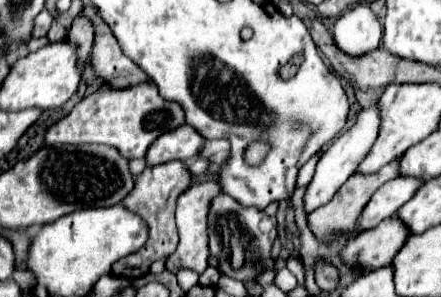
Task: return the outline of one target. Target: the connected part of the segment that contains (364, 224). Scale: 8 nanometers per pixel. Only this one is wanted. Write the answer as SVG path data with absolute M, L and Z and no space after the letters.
M397 177L393 181L387 181L369 199L367 207L363 209L361 217L357 219L357 227L361 231L377 227L383 219L391 217L405 201L409 201L421 185L423 185L423 181L413 179L413 177Z

